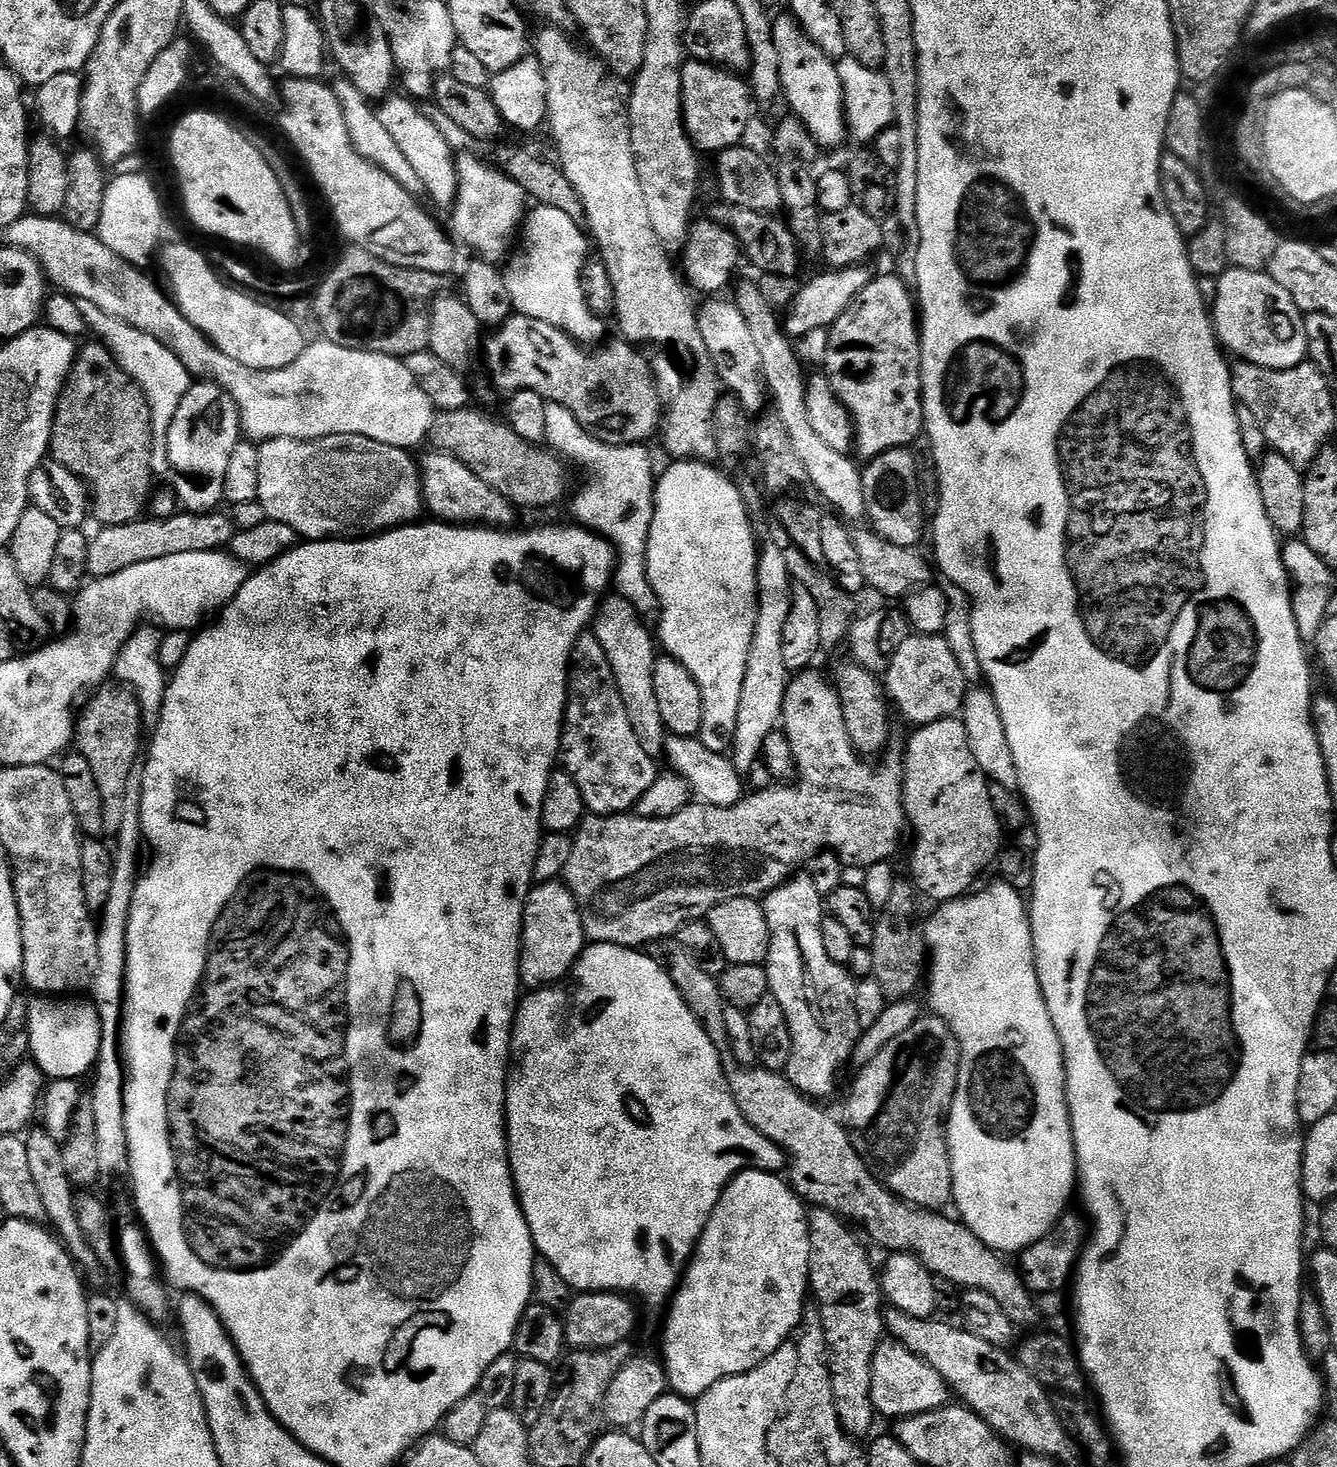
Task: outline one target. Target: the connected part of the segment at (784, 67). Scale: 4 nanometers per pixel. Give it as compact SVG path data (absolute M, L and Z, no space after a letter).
M785 14L785 16L776 16L772 29L774 30L774 47L778 50L778 66L780 67L780 90L783 96L783 99L788 99L788 104L793 108L795 115L798 117L801 124L808 129L808 135L812 137L813 141L817 145L820 144L824 148L836 148L840 143L843 142L844 136L846 140L846 117L844 114L844 91L842 90L842 82L838 78L838 70L836 69L837 61L831 60L826 54L822 54L822 50L818 47L817 44L812 41L809 36L804 33L804 29L796 23L795 19L791 15Z

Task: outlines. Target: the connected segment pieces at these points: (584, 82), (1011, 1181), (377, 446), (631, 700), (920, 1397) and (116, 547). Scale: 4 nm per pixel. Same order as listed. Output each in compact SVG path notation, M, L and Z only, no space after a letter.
M544 26L540 33L535 33L534 36L534 56L539 60L540 68L544 72L546 78L546 98L548 99L548 118L546 121L547 127L552 127L552 140L556 143L556 152L558 163L564 169L566 178L570 178L570 186L574 186L574 190L578 194L578 198L584 207L584 219L586 221L587 231L590 233L591 239L594 241L594 248L598 251L599 259L604 261L608 277L612 283L612 302L614 305L614 321L620 327L619 335L627 340L629 344L637 346L645 346L644 344L669 344L674 351L680 355L682 363L688 367L688 377L684 376L660 376L658 380L658 387L660 390L660 399L662 401L662 419L658 429L659 439L664 439L664 448L672 455L673 461L679 462L682 460L694 460L697 462L712 462L717 459L718 453L716 450L716 435L714 434L714 410L718 406L722 395L722 385L720 383L720 376L716 373L714 362L710 358L710 354L706 350L706 342L702 342L702 330L698 330L698 322L696 321L698 312L694 307L692 308L692 300L688 297L689 289L682 283L681 277L672 270L669 253L667 253L662 246L662 242L658 242L658 234L654 234L654 226L650 226L650 214L646 210L646 198L642 198L642 182L638 182L638 170L634 162L634 150L632 149L632 135L630 134L630 126L628 125L628 109L626 107L625 97L620 97L620 92L615 88L613 77L610 75L607 68L595 55L583 52L570 37L567 36L567 31L561 30L556 26Z
M996 878L993 879L993 884L988 884L984 889L973 891L971 894L965 894L959 900L946 900L939 905L940 908L928 920L928 925L923 925L922 931L924 934L924 943L926 945L927 955L930 957L930 968L932 964L932 973L927 973L926 984L928 980L928 1000L932 1003L931 1011L942 1017L945 1022L950 1026L952 1033L956 1035L957 1042L960 1043L960 1069L958 1070L958 1082L954 1090L954 1098L952 1099L952 1109L948 1111L948 1119L946 1121L946 1131L948 1134L948 1153L950 1154L950 1162L952 1163L952 1198L954 1201L954 1208L957 1208L959 1219L967 1228L970 1229L983 1242L988 1248L993 1248L996 1252L1001 1254L1019 1254L1024 1249L1029 1248L1034 1242L1038 1242L1042 1237L1051 1232L1060 1222L1061 1216L1069 1211L1070 1204L1068 1199L1074 1196L1078 1188L1078 1173L1076 1171L1076 1147L1074 1146L1074 1138L1072 1137L1072 1115L1068 1112L1068 1095L1066 1094L1066 1086L1064 1085L1064 1051L1060 1045L1058 1038L1058 1030L1054 1030L1054 1022L1050 1018L1050 1010L1044 1001L1044 995L1040 989L1040 979L1036 973L1036 951L1034 950L1034 942L1032 941L1032 921L1030 919L1030 908L1026 903L1025 897L1018 891L1014 890L1014 886L1010 886L1005 880Z
M334 434L321 440L291 440L290 438L278 438L266 440L259 445L258 454L258 494L262 510L267 519L274 522L282 522L294 530L297 537L308 542L323 542L325 540L356 540L379 536L382 532L388 532L391 528L402 528L406 524L417 523L425 511L424 490L420 486L420 469L415 459L411 460L409 453L398 446L386 446L386 442L374 442L374 438L362 438L362 434Z
M608 594L601 599L590 628L598 642L602 642L602 650L606 650L606 658L614 670L616 688L622 694L622 702L626 702L626 714L630 714L630 726L634 726L638 743L642 745L642 750L646 750L646 754L659 757L666 739L666 729L662 722L662 710L658 710L658 694L654 694L658 644L653 633L652 636L648 633L649 625L641 618L636 607L626 602L626 598L619 594Z
M891 1338L881 1339L872 1355L872 1405L881 1417L889 1416L892 1422L908 1416L926 1414L949 1403L948 1383L922 1358L915 1356L906 1346Z
M184 510L165 520L141 518L134 524L107 526L91 537L88 546L89 577L113 576L138 562L154 562L154 558L170 558L170 554L202 554L227 549L236 537L237 527L232 523L231 515L220 510L204 510L197 514Z

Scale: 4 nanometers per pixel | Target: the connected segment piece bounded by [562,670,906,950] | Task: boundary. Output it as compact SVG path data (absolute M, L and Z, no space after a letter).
M805 670L793 675L788 682L786 698L784 699L784 715L782 717L782 733L789 740L790 749L793 751L796 763L796 781L791 786L773 786L761 792L752 792L745 795L739 803L730 808L715 808L709 804L699 802L689 803L678 814L661 820L647 820L635 814L622 816L594 816L585 815L581 820L579 828L572 836L572 849L570 850L570 862L566 866L562 877L563 883L574 894L578 910L582 914L582 926L584 935L589 941L598 944L617 944L623 948L643 949L654 943L655 940L667 940L675 937L683 924L691 920L702 920L707 917L714 906L726 902L730 898L750 898L751 900L763 898L773 892L778 886L782 886L789 880L788 872L799 864L807 865L816 859L821 852L827 850L832 852L842 863L852 870L867 870L876 863L891 861L892 855L900 848L900 835L906 832L906 817L904 814L904 748L889 743L879 757L880 764L865 762L852 749L850 738L846 734L846 722L842 718L842 706L840 696L831 683L828 684L813 670Z

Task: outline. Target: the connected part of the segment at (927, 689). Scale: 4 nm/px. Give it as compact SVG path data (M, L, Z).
M908 635L906 642L898 646L888 671L883 673L882 683L891 707L895 711L897 708L901 718L909 720L912 726L953 719L964 705L966 681L943 635Z

